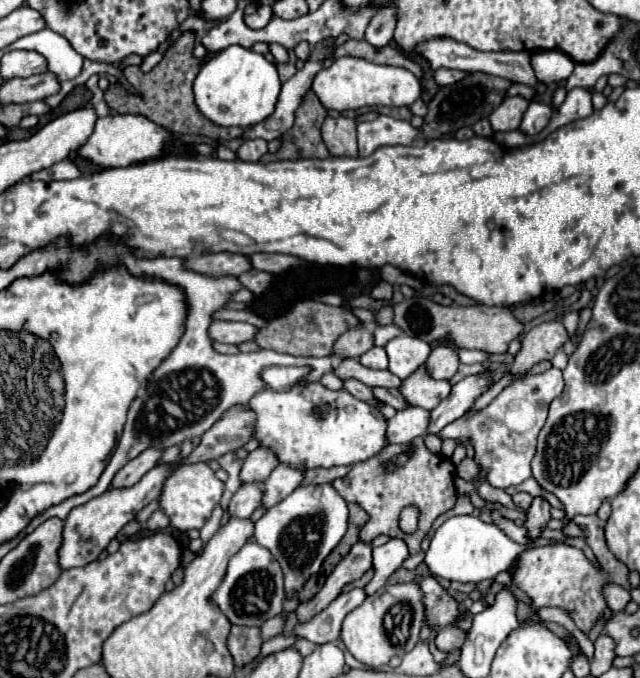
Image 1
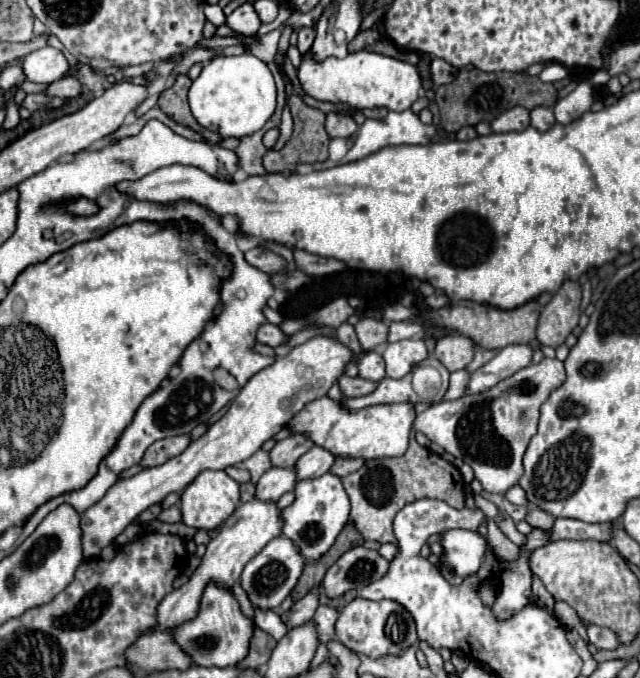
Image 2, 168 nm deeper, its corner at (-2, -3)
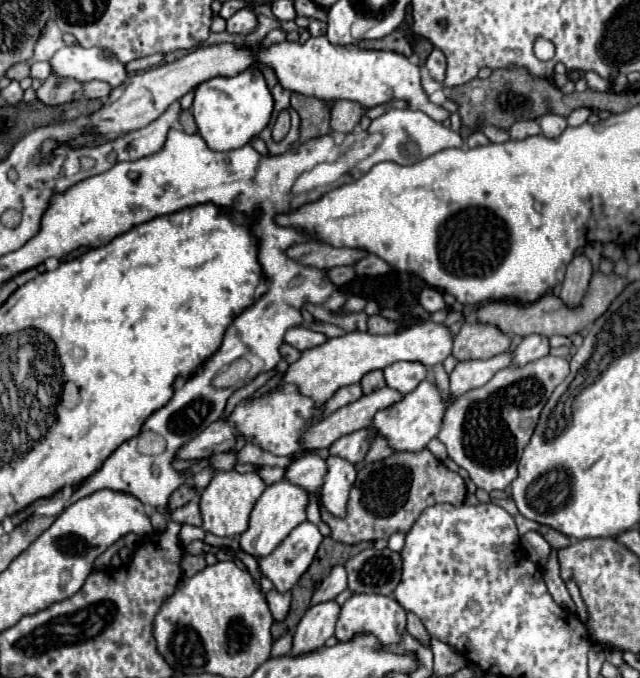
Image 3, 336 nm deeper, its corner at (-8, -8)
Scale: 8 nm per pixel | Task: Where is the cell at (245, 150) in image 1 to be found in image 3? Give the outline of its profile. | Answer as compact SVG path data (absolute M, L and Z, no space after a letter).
M283 110L283 112L279 114L275 126L273 126L273 140L275 140L275 142L281 142L281 140L287 136L287 132L289 132L289 112Z

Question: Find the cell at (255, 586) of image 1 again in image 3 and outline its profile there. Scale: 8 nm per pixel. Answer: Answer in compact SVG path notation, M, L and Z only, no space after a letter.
M311 522L299 524L269 556L259 558L261 572L281 594L289 592L309 568L323 536Z

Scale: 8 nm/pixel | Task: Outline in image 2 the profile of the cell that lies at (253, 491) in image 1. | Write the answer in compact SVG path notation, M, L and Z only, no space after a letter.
M271 467L267 473L261 475L257 481L257 499L263 501L277 501L283 493L293 491L297 485L297 473L295 467Z

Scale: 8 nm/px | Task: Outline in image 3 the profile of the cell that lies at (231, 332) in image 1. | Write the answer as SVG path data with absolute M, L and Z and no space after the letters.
M295 326L295 328L291 328L291 330L285 332L283 340L285 340L285 344L291 344L291 346L297 348L297 350L305 350L305 348L311 348L311 346L321 344L321 342L327 340L327 338L325 338L323 334L319 334L319 332L309 330L309 328Z

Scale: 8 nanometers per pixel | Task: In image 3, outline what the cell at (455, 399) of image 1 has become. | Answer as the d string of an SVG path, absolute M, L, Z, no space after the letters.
M531 334L531 336L525 336L521 340L521 344L515 348L513 358L511 358L511 362L513 362L511 366L521 368L529 362L535 362L535 360L547 356L547 354L549 354L549 340L545 336Z

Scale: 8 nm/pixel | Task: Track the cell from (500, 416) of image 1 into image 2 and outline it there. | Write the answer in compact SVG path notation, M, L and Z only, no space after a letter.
M543 357L539 363L531 363L531 365L523 367L521 371L513 373L511 377L501 379L501 383L497 383L489 391L483 391L477 395L463 395L455 401L441 401L441 403L431 405L429 409L425 409L423 413L417 415L413 429L425 433L433 443L443 447L453 457L463 459L463 463L467 463L473 469L475 479L483 485L485 491L505 493L509 487L519 483L519 477L523 473L521 459L523 459L523 451L527 449L529 439L537 433L539 407L547 401L549 393L553 389L557 389L563 381L565 381L563 361Z

